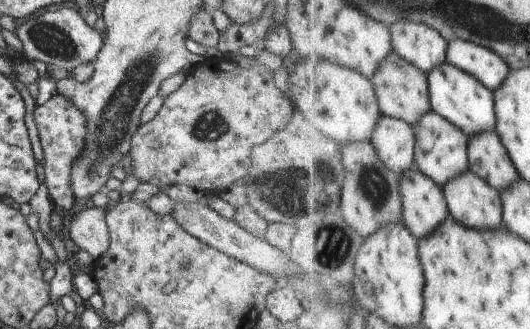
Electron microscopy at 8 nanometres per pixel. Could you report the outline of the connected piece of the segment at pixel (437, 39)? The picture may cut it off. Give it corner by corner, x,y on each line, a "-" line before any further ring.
399,20
390,27
394,53
423,72
433,72
447,60
448,40
425,22

